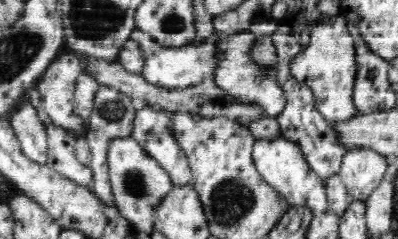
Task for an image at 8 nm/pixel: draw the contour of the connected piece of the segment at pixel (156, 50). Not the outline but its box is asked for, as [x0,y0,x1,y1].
[131,28,217,89]

